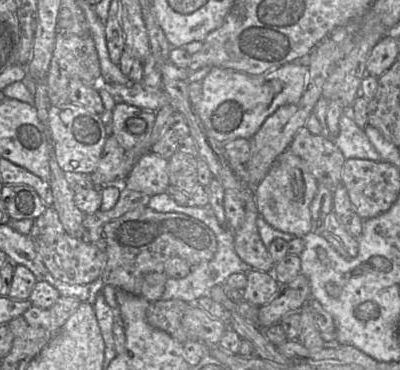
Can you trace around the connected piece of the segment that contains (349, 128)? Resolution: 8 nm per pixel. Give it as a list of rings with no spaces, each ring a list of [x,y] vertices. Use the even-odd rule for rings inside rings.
[[[345,108],[339,118],[340,131],[332,138],[334,144],[341,150],[346,159],[360,158],[381,161],[382,157],[370,142],[364,129],[359,127],[349,116]]]

